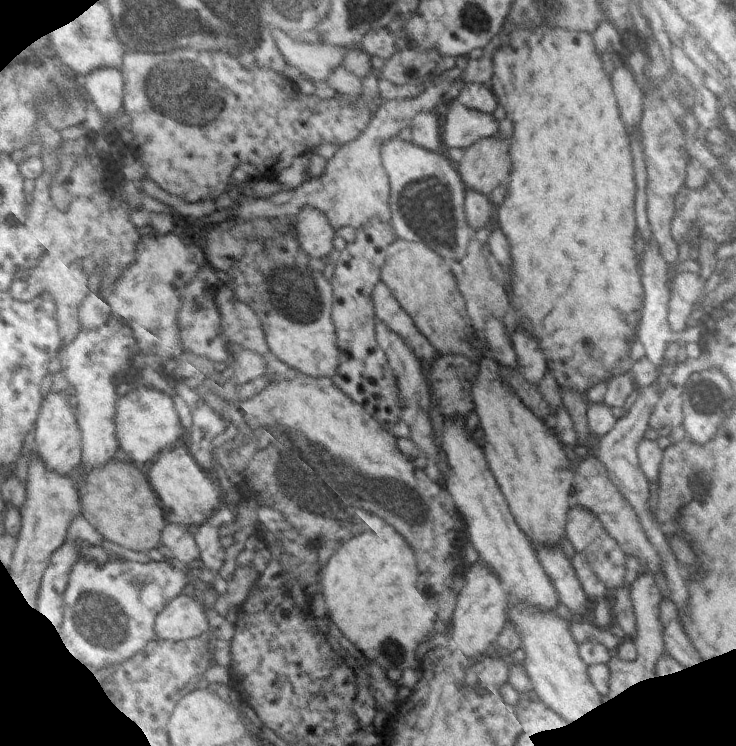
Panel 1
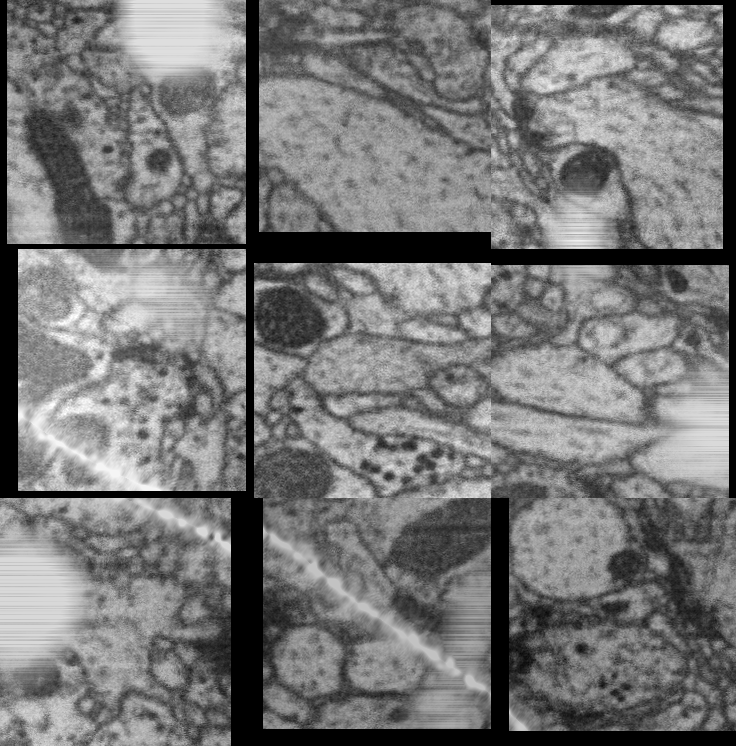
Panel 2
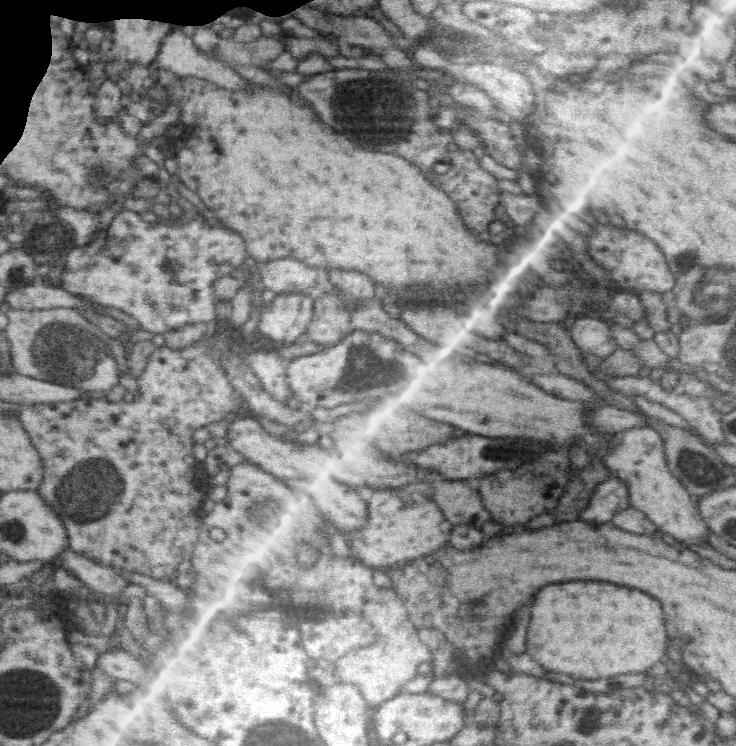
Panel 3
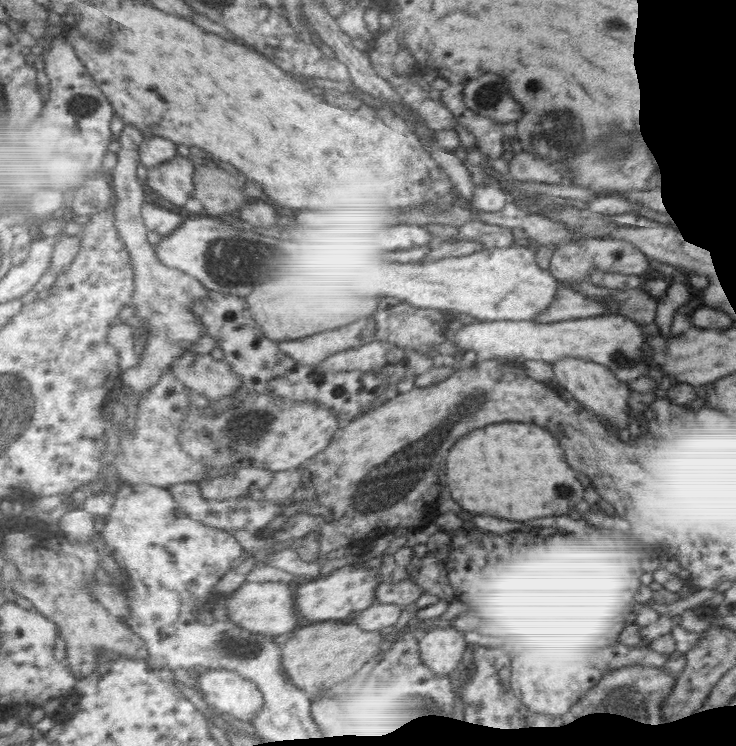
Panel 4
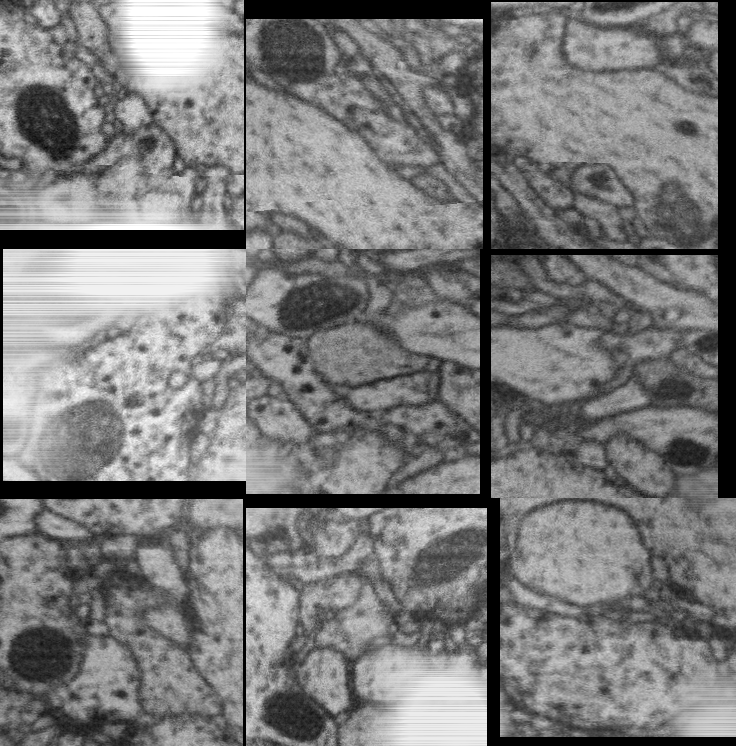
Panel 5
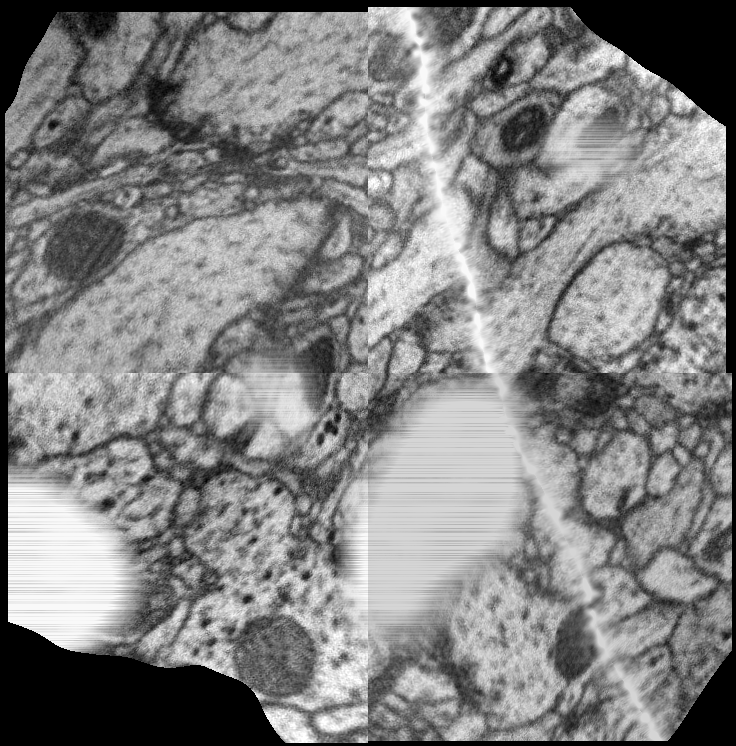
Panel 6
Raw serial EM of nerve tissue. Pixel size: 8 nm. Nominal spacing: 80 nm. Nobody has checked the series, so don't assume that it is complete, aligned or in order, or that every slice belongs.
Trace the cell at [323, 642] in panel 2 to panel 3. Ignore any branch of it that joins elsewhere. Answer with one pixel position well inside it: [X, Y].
[342, 717]

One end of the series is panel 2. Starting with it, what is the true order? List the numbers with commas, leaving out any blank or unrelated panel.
2, 1, 4, 5, 6, 3

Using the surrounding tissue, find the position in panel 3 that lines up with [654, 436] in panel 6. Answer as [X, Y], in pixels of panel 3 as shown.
[460, 735]

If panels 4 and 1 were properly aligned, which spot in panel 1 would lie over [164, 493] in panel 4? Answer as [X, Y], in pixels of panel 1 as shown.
[203, 267]

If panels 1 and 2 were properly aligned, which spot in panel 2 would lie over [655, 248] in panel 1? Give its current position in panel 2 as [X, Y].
[456, 118]

